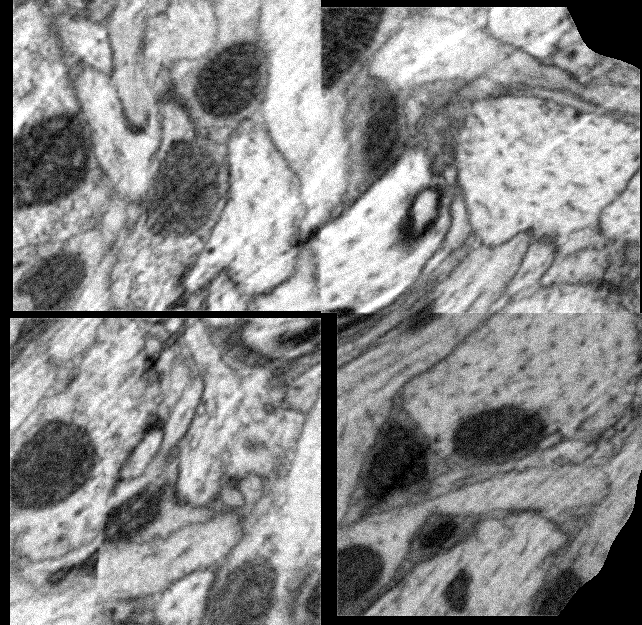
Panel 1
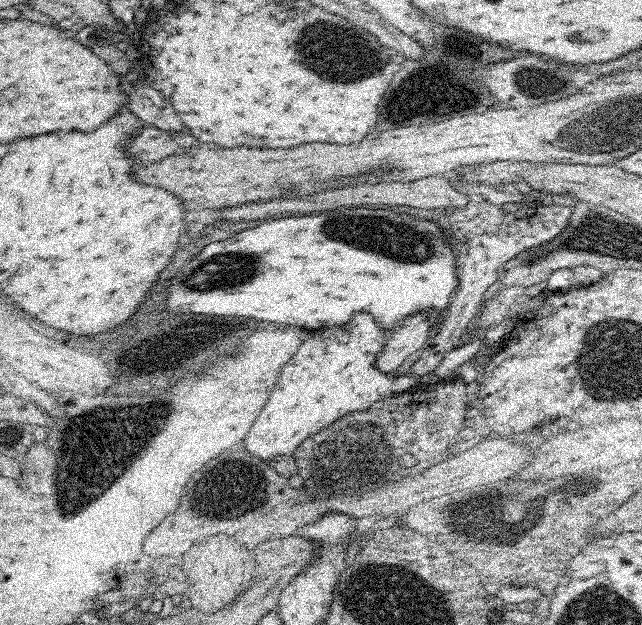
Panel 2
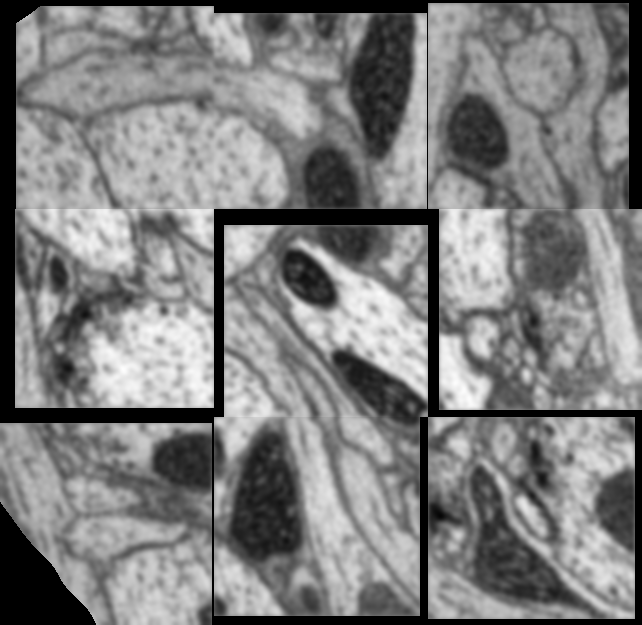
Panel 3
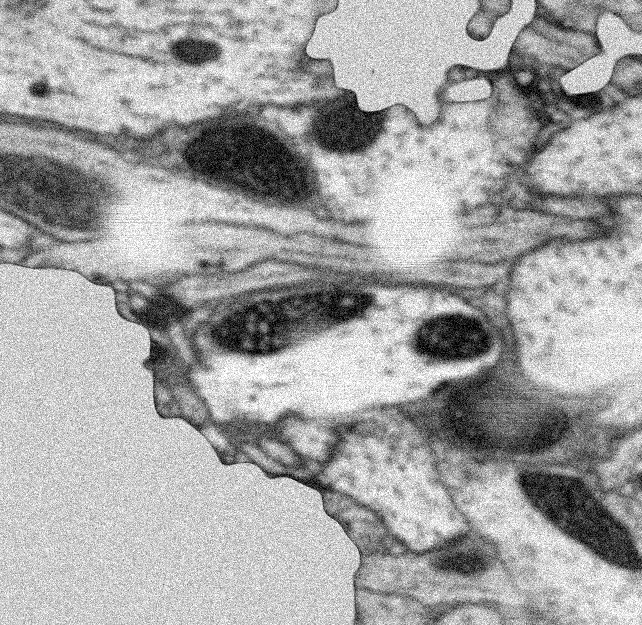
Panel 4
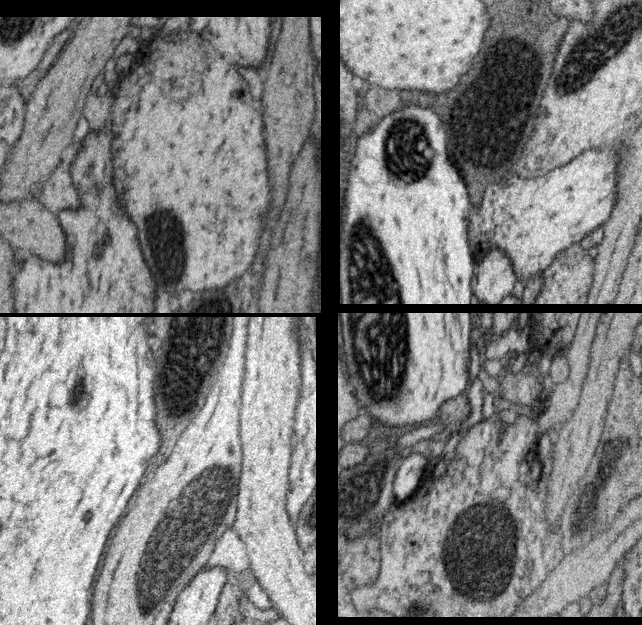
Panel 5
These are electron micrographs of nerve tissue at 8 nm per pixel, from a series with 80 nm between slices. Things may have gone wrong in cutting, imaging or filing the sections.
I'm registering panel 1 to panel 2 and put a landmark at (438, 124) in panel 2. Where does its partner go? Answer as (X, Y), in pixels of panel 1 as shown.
(361, 452)

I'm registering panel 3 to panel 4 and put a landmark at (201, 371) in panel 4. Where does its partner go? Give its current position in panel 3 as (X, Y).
(474, 442)

